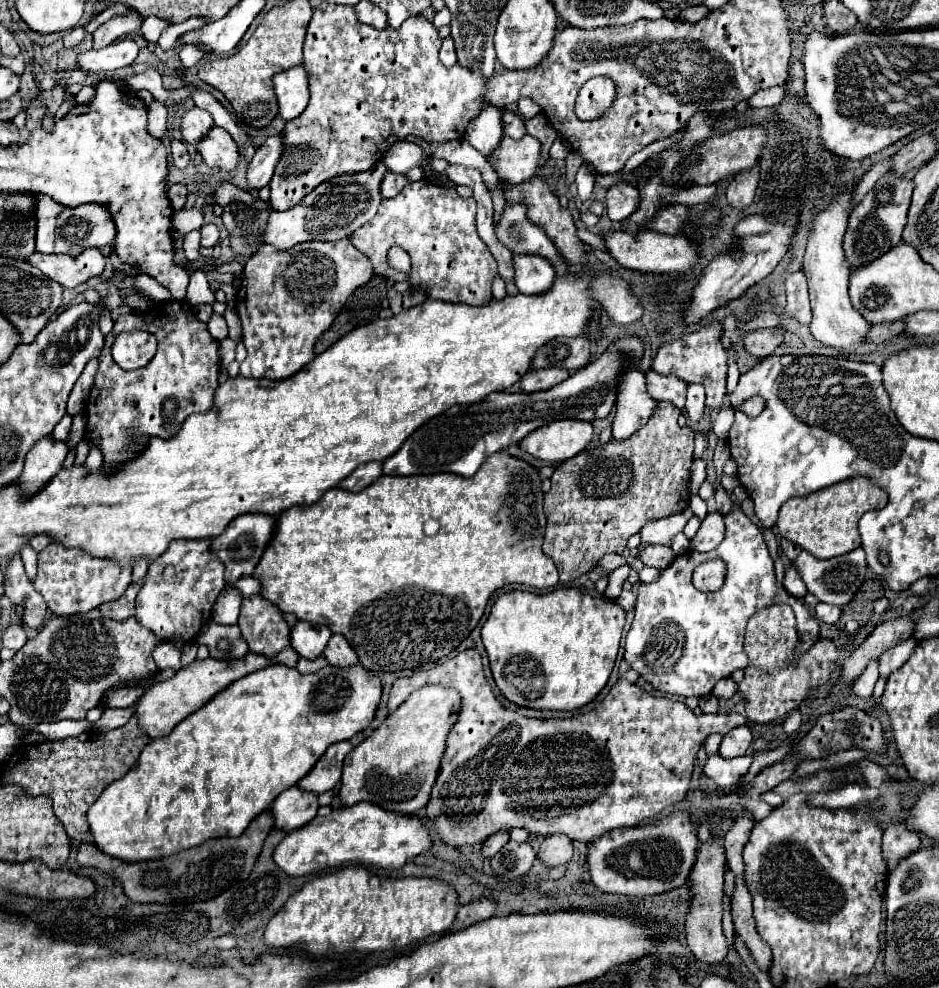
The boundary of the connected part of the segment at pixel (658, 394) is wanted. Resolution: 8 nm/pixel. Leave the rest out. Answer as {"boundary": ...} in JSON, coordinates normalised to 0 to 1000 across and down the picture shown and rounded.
{"boundary":[[[698,376],[687,378],[689,396],[698,406],[715,406],[723,414],[729,414],[732,388],[719,380],[702,380]]]}

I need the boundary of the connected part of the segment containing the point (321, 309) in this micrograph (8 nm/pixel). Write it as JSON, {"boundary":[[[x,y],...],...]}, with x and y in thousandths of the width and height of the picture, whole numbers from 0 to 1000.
{"boundary":[[[372,242],[357,246],[327,244],[314,248],[308,254],[295,254],[289,248],[278,248],[278,252],[261,266],[257,293],[252,297],[252,317],[259,327],[259,347],[263,351],[263,363],[257,367],[257,380],[299,386],[321,376],[335,361],[335,345],[353,331],[372,299],[378,293],[391,288],[395,280],[395,264],[382,256]]]}

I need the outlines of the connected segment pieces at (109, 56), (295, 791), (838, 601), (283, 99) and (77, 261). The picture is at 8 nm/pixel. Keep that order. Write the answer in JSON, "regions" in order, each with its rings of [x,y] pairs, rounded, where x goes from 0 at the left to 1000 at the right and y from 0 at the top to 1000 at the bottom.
{"regions":[[[[129,39],[110,50],[95,50],[95,52],[82,54],[82,70],[91,74],[129,70],[133,66],[140,66],[146,54],[148,54],[148,48],[144,41]]],[[[310,797],[293,809],[289,823],[293,827],[295,839],[312,841],[312,839],[318,839],[331,833],[333,827],[338,825],[338,819],[340,819],[338,803],[323,801],[318,797]]],[[[911,556],[906,560],[900,560],[896,564],[881,566],[881,568],[874,568],[874,566],[866,564],[864,560],[853,558],[847,572],[849,572],[849,576],[853,580],[853,586],[857,588],[862,600],[866,600],[872,608],[883,610],[883,612],[891,612],[891,614],[898,614],[906,608],[906,604],[917,594],[917,590],[921,586],[921,578],[923,578],[923,568],[921,568],[919,556]]],[[[316,66],[308,72],[293,76],[291,86],[297,102],[297,118],[301,122],[310,122],[318,118],[329,104],[329,84],[323,66]]],[[[93,252],[82,260],[76,258],[46,258],[35,256],[29,262],[35,270],[44,272],[52,282],[65,286],[71,293],[78,293],[97,280],[108,278],[112,270],[112,260],[105,252]]]]}

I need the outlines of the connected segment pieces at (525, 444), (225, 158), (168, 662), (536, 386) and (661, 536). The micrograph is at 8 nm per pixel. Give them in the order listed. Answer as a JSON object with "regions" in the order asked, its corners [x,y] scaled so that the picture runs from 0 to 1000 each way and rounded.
{"regions":[[[[595,424],[570,434],[570,438],[563,438],[557,446],[553,446],[553,452],[570,465],[583,469],[600,469],[621,456],[629,442],[632,430],[627,426]]],[[[227,127],[216,137],[216,141],[212,141],[210,155],[216,159],[216,163],[223,169],[231,169],[235,173],[246,173],[255,165],[255,153],[252,153],[250,143],[240,131],[231,127]]],[[[174,651],[165,657],[163,665],[167,667],[167,675],[169,677],[178,677],[178,675],[184,675],[184,677],[191,677],[191,665],[193,665],[193,659],[188,655],[184,655],[182,651]]],[[[583,371],[583,373],[574,373],[574,376],[563,376],[557,380],[555,388],[555,396],[559,398],[570,398],[570,396],[580,396],[587,394],[589,390],[602,386],[606,382],[604,373],[595,373],[595,371]]],[[[736,513],[727,515],[721,521],[708,523],[704,527],[691,527],[685,535],[683,535],[683,544],[687,552],[712,552],[715,546],[727,537],[727,533],[732,531],[732,527],[738,523]]]]}

